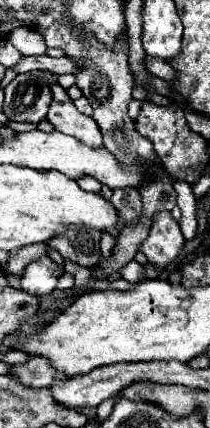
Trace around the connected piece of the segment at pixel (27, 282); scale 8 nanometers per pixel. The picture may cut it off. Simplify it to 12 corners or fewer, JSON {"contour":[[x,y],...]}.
{"contour":[[49,256],[23,270],[21,286],[32,295],[56,289],[64,270]]}

